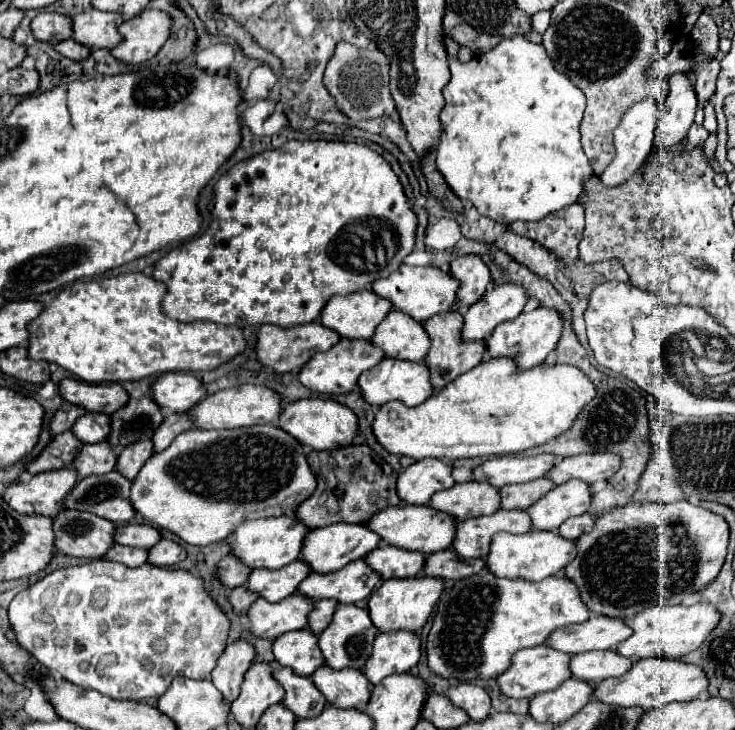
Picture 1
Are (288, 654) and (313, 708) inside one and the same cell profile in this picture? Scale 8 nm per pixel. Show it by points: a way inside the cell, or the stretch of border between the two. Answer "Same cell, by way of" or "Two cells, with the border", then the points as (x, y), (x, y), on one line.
Two cells, with the border (276, 666), (291, 668), (298, 676), (311, 677)

